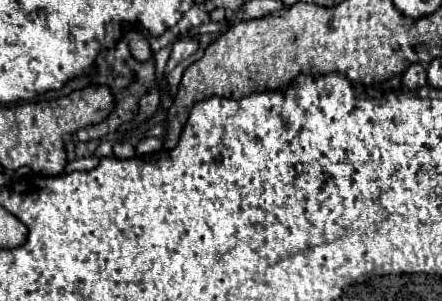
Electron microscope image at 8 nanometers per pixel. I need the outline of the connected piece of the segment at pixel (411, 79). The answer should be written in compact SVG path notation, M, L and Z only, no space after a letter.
M420 63L410 65L410 67L402 73L402 83L404 83L404 87L408 87L408 89L420 89L422 85L426 85L426 69L424 69L424 65L420 65Z

